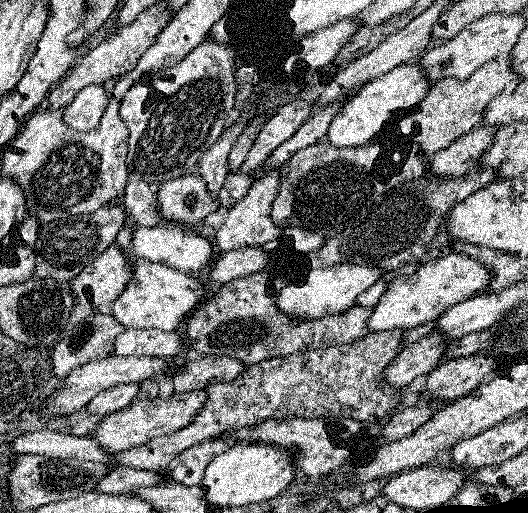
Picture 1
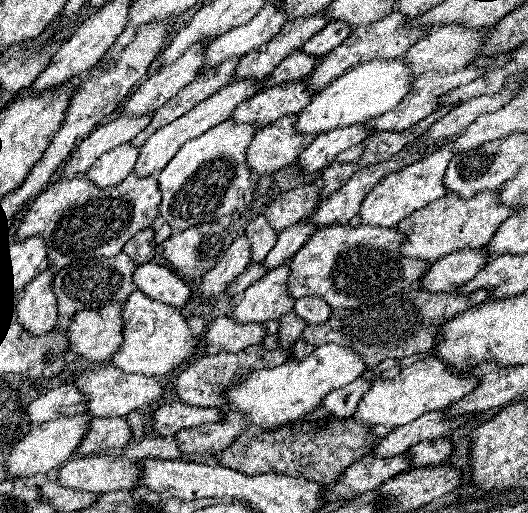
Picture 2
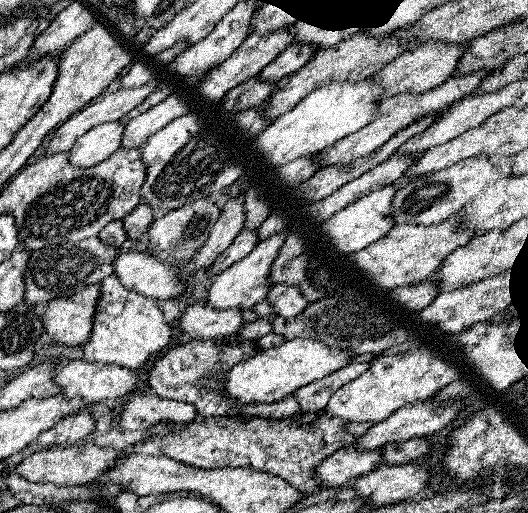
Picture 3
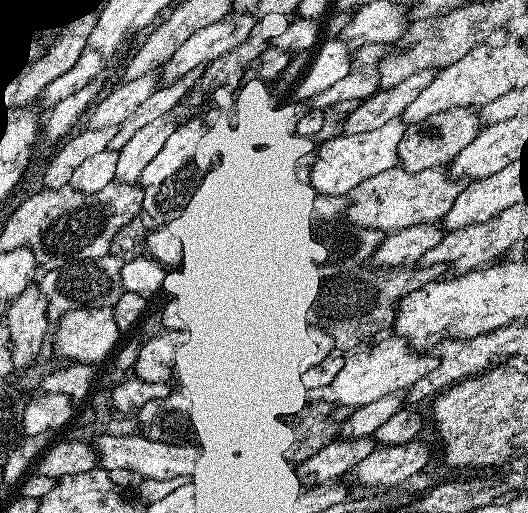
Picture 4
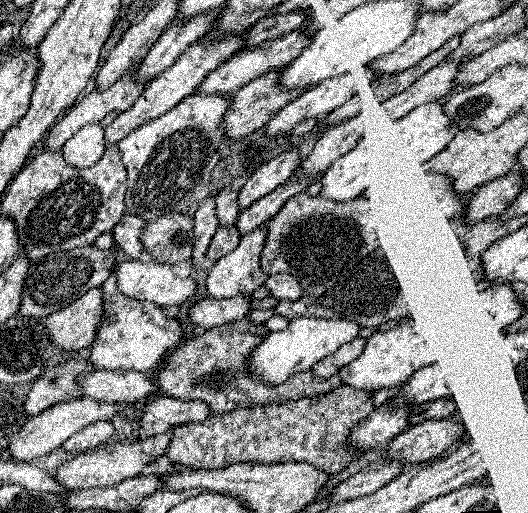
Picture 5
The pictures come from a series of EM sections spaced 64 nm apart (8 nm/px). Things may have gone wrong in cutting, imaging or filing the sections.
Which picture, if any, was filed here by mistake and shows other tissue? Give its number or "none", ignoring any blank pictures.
none

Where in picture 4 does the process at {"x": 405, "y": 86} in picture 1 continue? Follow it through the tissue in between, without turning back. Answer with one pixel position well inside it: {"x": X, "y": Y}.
{"x": 341, "y": 163}

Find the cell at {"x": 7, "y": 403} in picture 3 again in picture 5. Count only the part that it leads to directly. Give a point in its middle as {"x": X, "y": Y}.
{"x": 58, "y": 385}

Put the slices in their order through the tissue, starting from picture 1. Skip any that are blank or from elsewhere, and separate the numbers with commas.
1, 5, 3, 2, 4

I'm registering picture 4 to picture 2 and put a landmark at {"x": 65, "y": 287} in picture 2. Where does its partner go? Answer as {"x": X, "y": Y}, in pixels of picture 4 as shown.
{"x": 58, "y": 288}

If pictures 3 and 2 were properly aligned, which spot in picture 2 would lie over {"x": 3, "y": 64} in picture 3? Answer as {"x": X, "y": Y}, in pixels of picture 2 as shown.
{"x": 29, "y": 76}

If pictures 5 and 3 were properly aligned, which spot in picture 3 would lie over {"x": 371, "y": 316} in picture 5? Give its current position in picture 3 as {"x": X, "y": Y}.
{"x": 378, "y": 339}

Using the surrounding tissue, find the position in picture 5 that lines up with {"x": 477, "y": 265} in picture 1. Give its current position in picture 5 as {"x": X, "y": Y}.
{"x": 521, "y": 297}

